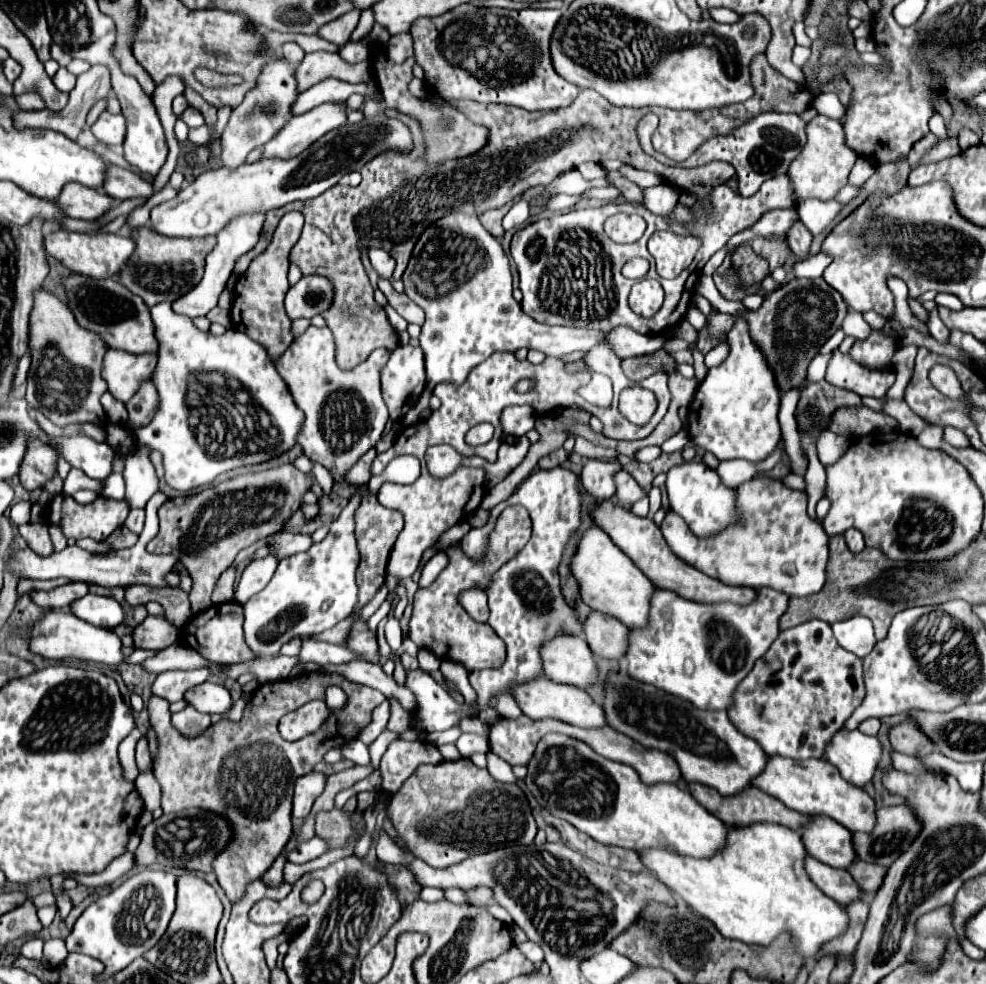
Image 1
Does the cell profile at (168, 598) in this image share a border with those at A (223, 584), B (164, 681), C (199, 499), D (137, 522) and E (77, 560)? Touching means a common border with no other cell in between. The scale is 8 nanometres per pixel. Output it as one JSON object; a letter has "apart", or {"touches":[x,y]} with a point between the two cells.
{"A":"apart","B":"apart","C":{"touches":[190,603]},"D":"apart","E":{"touches":[148,584]}}

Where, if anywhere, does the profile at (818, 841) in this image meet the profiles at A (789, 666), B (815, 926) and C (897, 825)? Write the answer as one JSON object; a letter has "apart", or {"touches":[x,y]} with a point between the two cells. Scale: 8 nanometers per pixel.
{"A":"apart","B":{"touches":[802,842]},"C":{"touches":[853,846]}}

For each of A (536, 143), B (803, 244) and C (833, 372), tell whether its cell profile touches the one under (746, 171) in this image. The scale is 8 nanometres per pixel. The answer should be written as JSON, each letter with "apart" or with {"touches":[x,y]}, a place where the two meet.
{"A":{"touches":[647,152]},"B":"apart","C":"apart"}

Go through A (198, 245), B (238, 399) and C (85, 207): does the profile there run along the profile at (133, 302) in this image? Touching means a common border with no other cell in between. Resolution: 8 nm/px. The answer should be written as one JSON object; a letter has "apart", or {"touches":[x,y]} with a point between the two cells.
{"A":{"touches":[132,292]},"B":{"touches":[154,329]},"C":"apart"}

